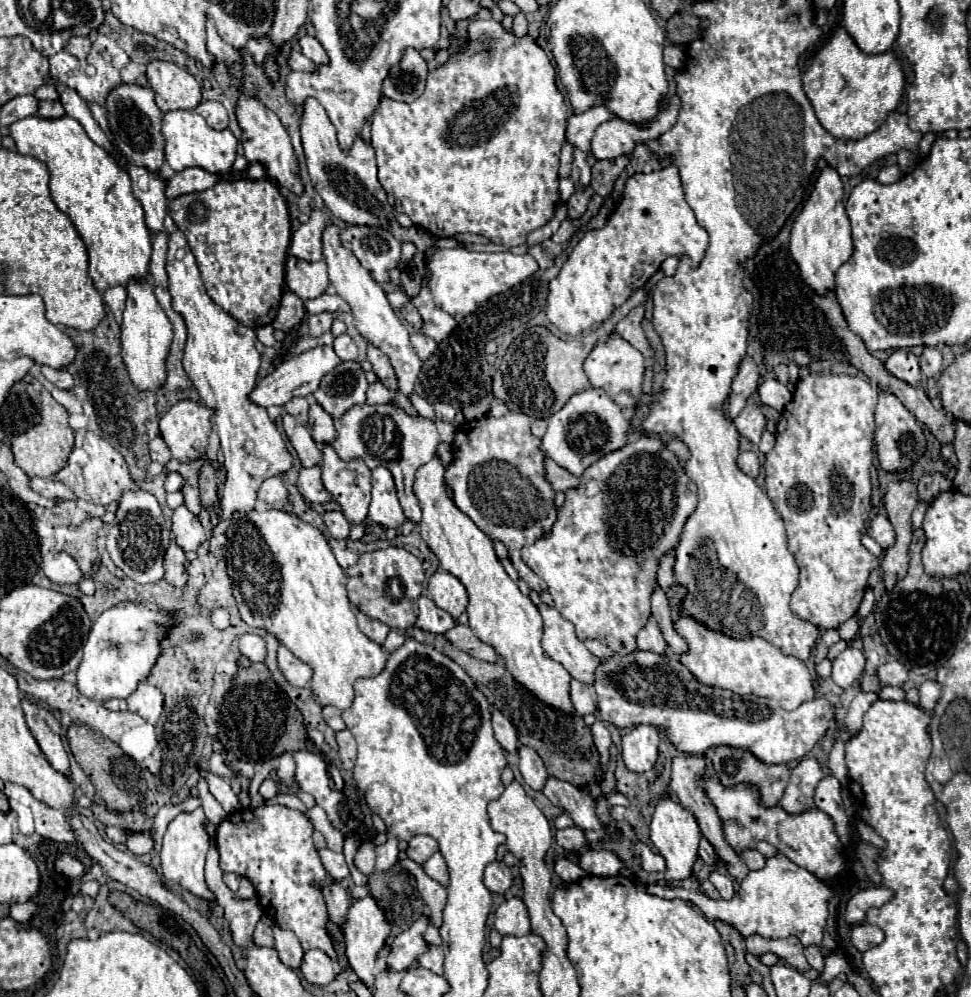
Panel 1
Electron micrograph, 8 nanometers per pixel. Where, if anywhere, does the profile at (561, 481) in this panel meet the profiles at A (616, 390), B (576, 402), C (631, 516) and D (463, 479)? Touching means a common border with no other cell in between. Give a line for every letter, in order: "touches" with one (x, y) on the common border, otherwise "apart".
A: apart
B: touches (562, 466)
C: touches (576, 487)
D: touches (546, 477)

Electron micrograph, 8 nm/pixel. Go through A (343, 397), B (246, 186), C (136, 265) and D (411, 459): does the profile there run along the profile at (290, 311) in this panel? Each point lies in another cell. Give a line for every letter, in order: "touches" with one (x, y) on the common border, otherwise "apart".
A: apart
B: touches (278, 307)
C: apart
D: apart

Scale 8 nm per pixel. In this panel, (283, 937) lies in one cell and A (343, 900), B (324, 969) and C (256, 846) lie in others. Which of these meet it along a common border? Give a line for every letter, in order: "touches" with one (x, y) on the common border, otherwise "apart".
A: apart
B: touches (302, 961)
C: touches (294, 934)

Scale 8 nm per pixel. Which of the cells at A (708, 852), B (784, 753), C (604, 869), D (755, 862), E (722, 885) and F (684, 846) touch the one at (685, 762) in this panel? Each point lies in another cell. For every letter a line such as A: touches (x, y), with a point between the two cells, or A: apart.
A: touches (710, 843)
B: touches (690, 754)
C: apart
D: touches (744, 862)
E: touches (730, 876)
F: touches (688, 810)

